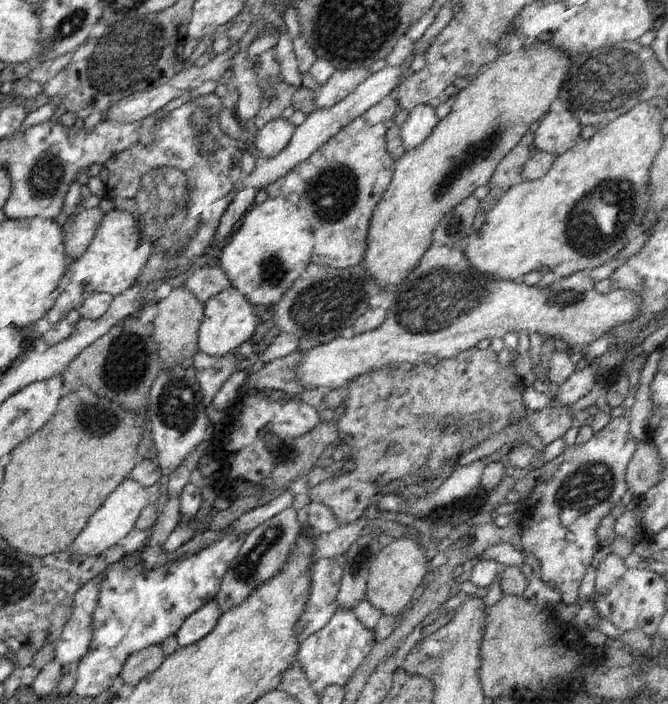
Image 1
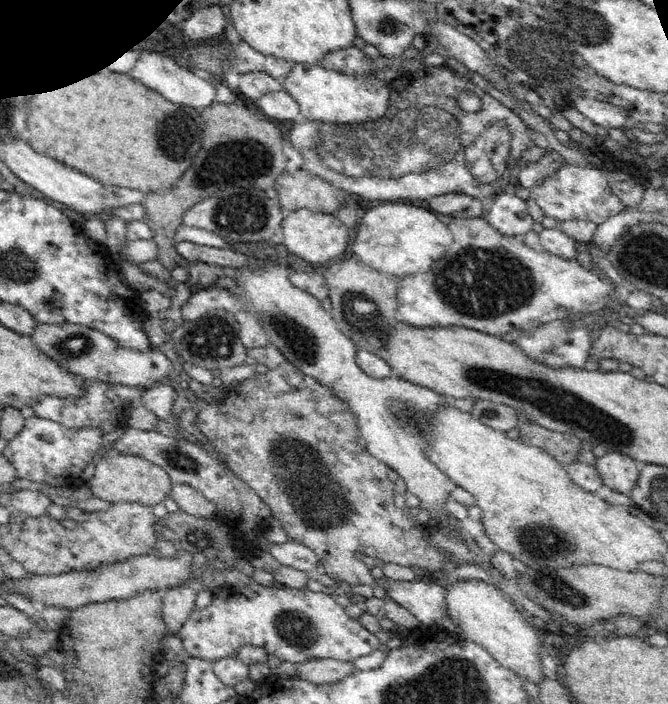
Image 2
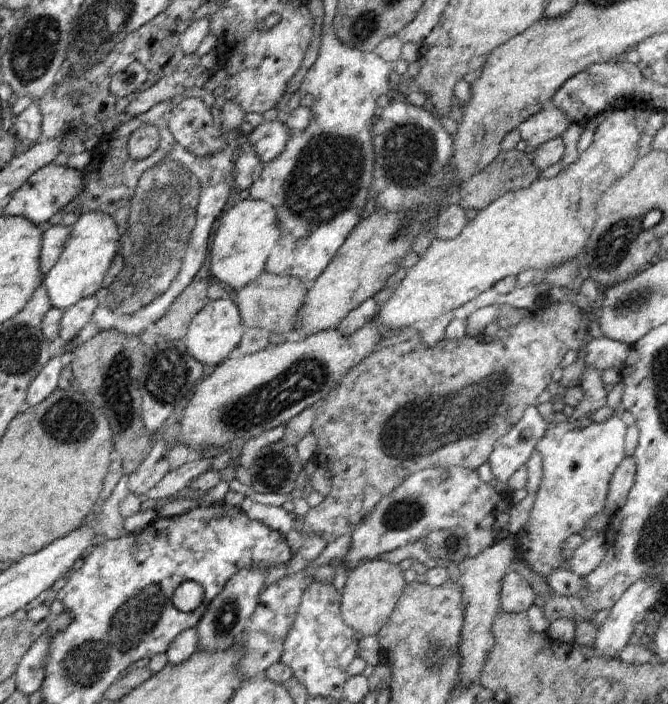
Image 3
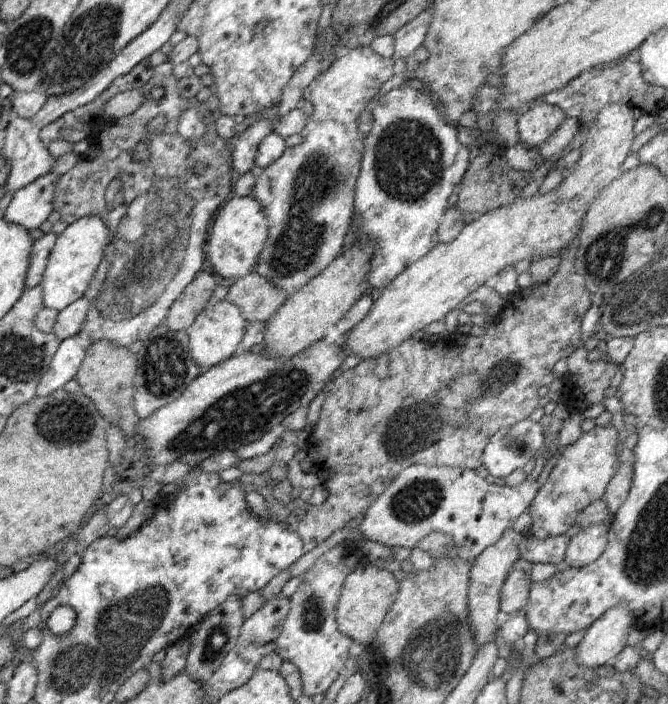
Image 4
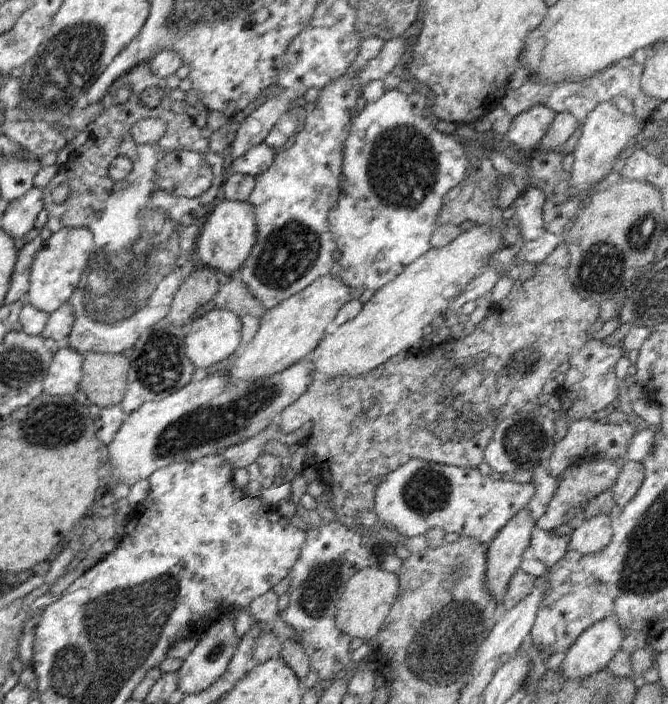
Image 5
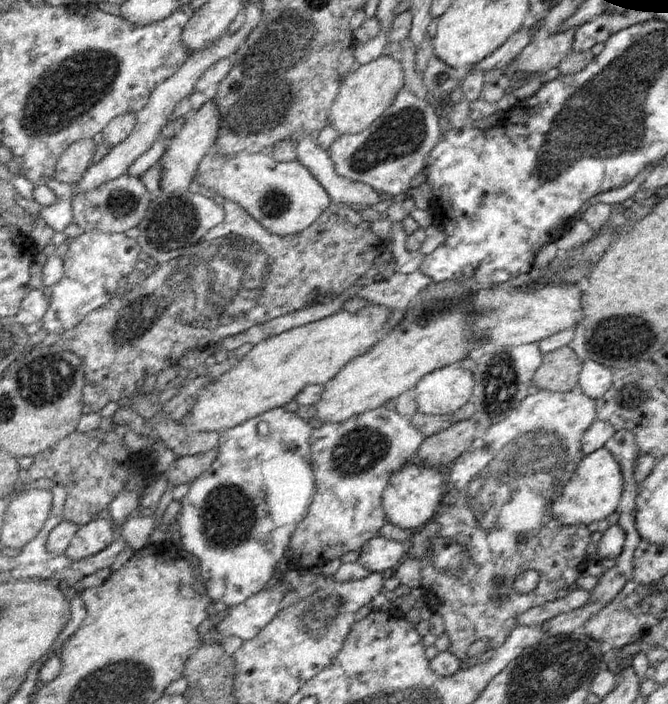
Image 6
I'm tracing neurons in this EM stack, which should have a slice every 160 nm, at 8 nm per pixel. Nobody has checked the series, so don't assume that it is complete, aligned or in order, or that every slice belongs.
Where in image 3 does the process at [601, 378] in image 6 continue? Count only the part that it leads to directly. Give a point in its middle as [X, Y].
[47, 383]

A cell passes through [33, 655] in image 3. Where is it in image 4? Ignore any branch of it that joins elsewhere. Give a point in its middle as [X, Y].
[22, 689]

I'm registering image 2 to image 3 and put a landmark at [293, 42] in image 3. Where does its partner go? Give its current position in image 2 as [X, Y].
[608, 202]

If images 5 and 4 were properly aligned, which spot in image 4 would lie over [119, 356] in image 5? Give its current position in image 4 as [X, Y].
[125, 353]

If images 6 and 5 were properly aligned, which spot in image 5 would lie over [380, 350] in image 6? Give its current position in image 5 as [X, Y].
[283, 366]

